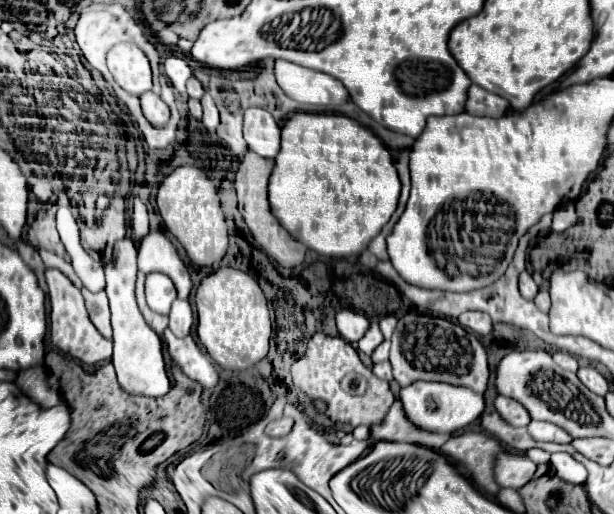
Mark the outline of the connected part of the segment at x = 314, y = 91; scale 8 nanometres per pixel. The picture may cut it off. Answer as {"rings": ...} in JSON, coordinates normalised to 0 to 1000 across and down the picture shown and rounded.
{"rings":[[[446,117],[446,148],[463,183],[492,202],[560,202],[567,195],[564,171],[547,152],[469,117]]]}

